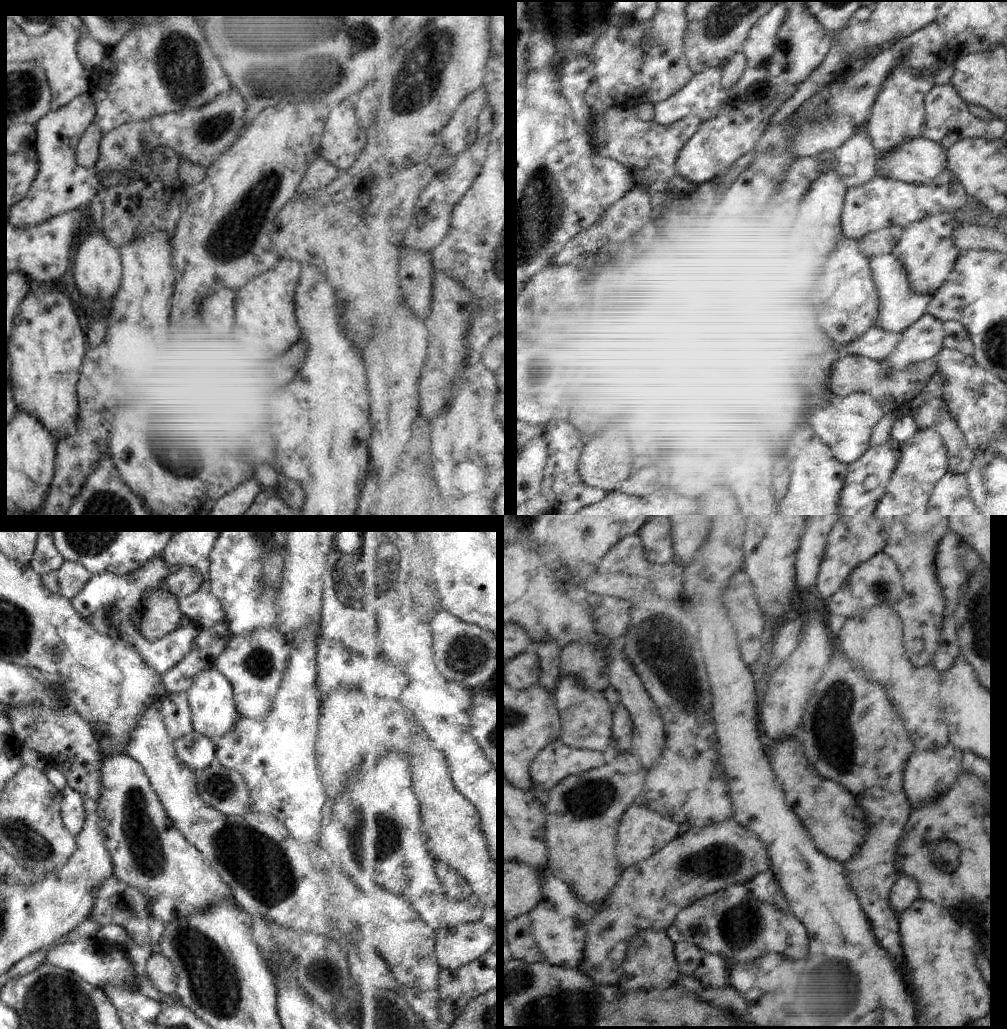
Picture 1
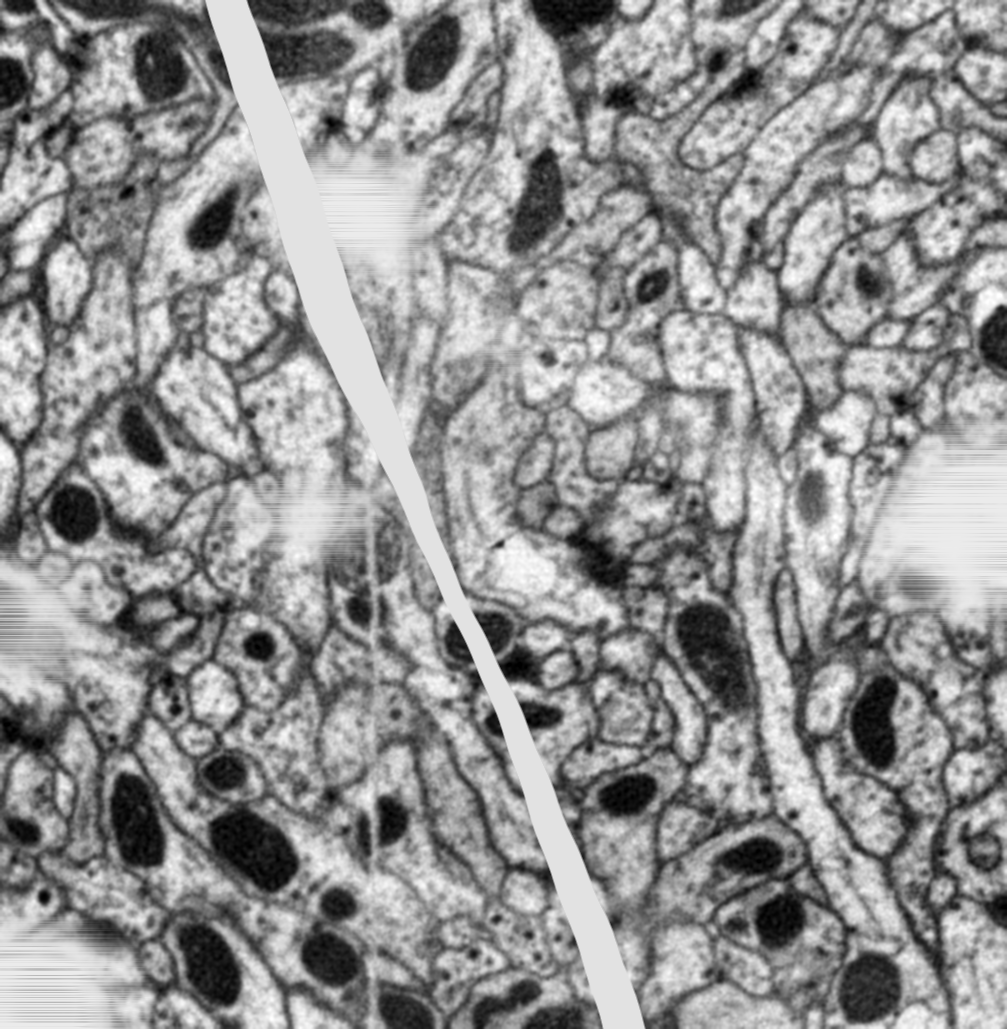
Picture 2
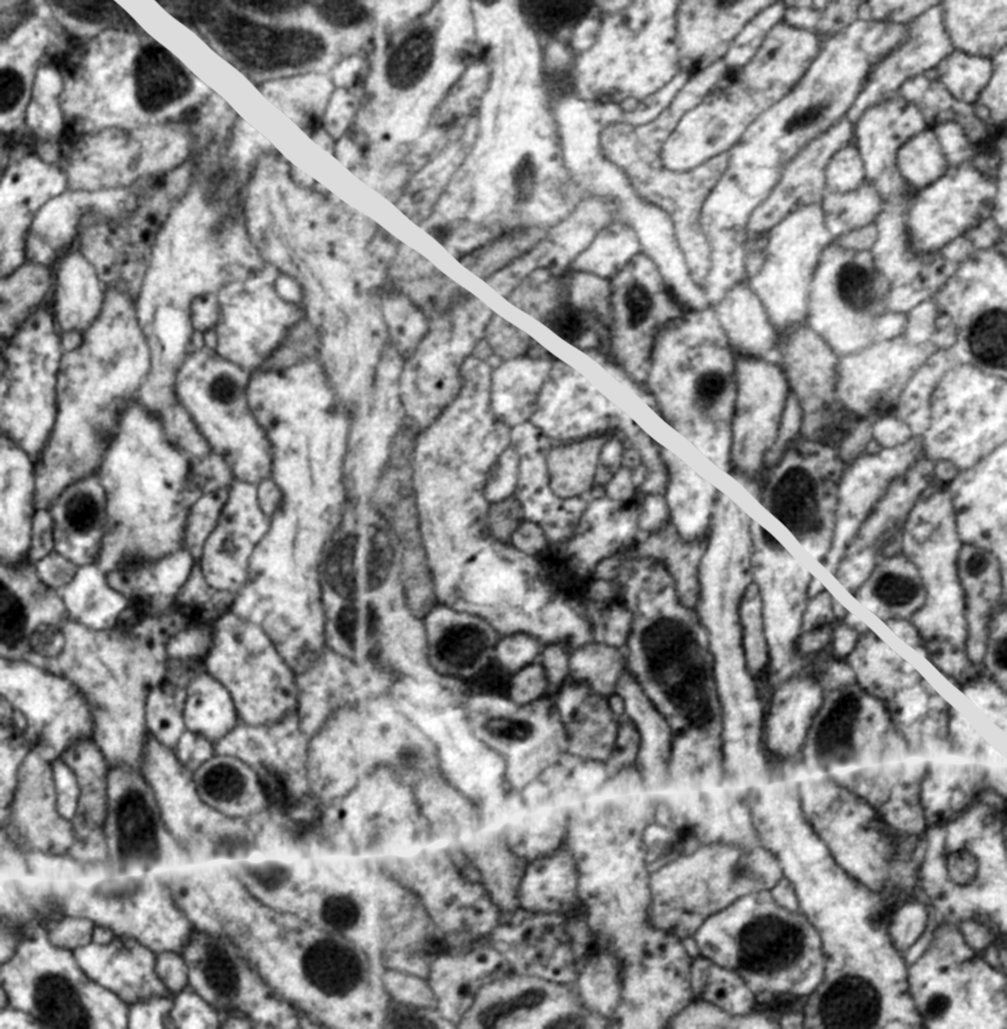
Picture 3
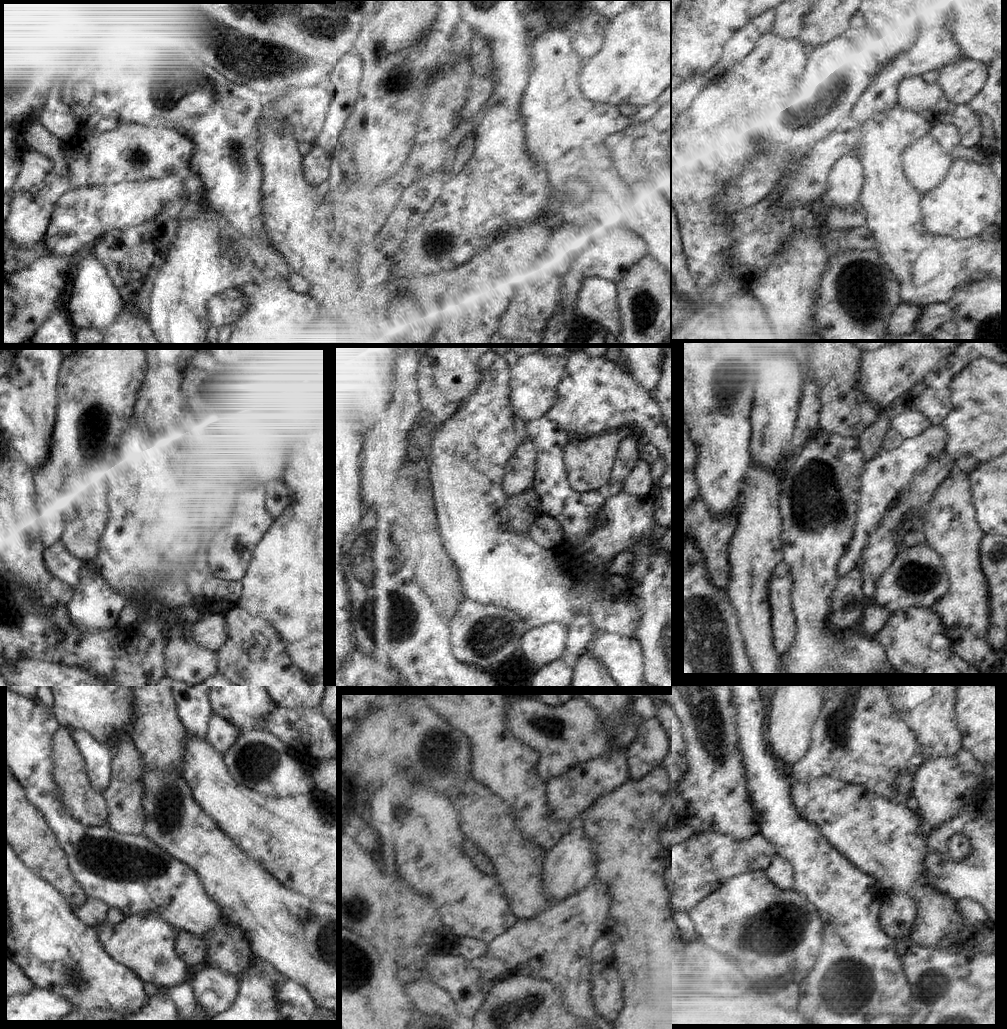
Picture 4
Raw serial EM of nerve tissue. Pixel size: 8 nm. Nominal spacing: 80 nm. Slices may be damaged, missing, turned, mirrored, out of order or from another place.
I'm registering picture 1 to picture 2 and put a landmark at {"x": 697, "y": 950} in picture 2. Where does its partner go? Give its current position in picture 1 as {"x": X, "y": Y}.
{"x": 659, "y": 954}

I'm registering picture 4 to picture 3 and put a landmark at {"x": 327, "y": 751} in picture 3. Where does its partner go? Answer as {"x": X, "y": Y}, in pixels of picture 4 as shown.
{"x": 356, "y": 745}

